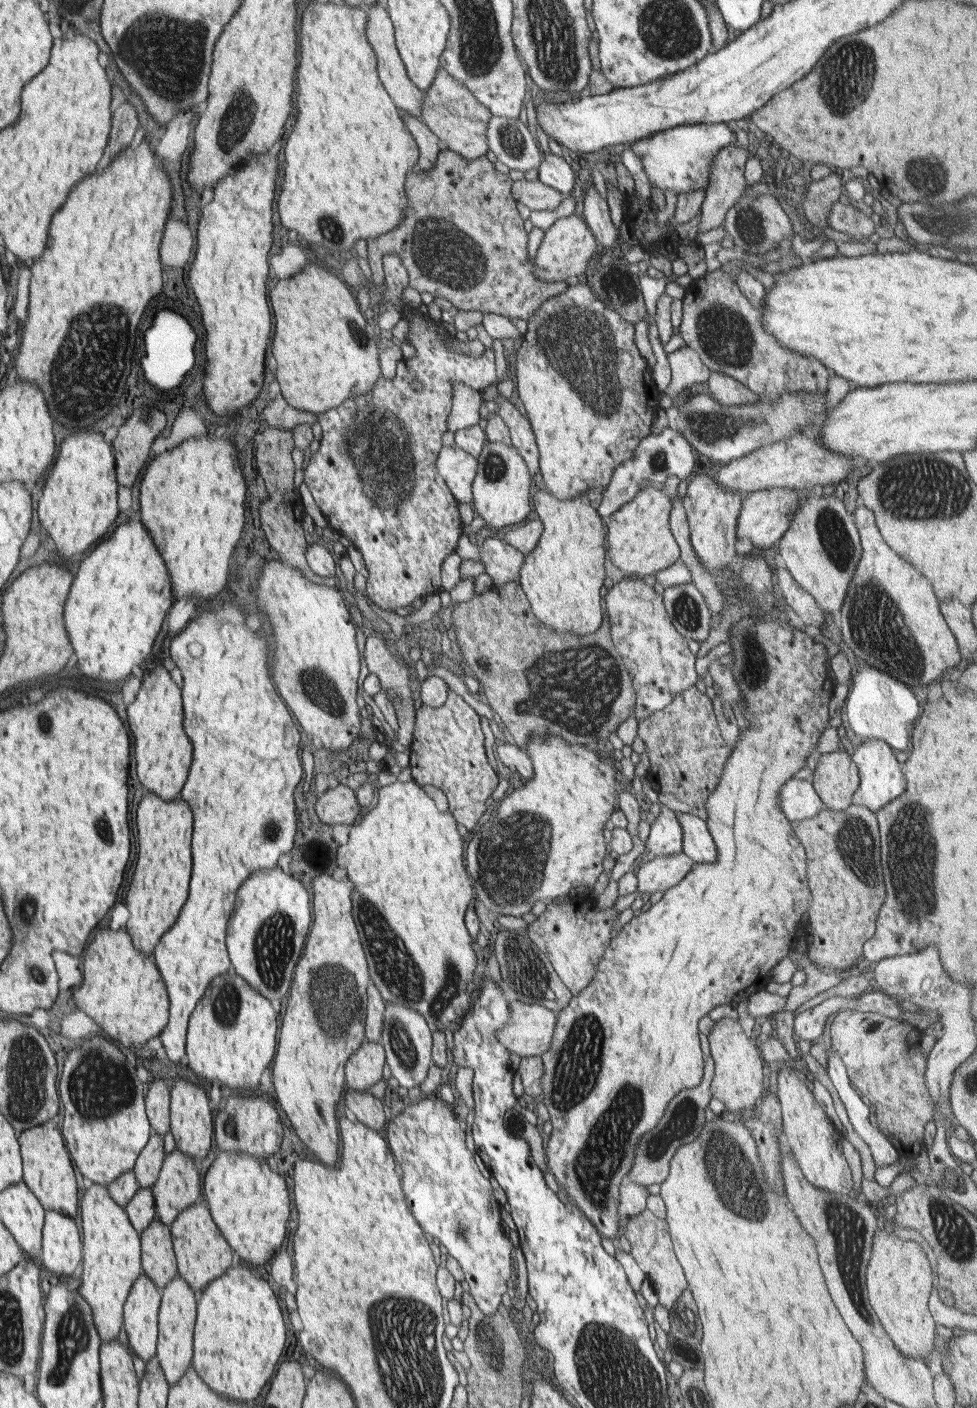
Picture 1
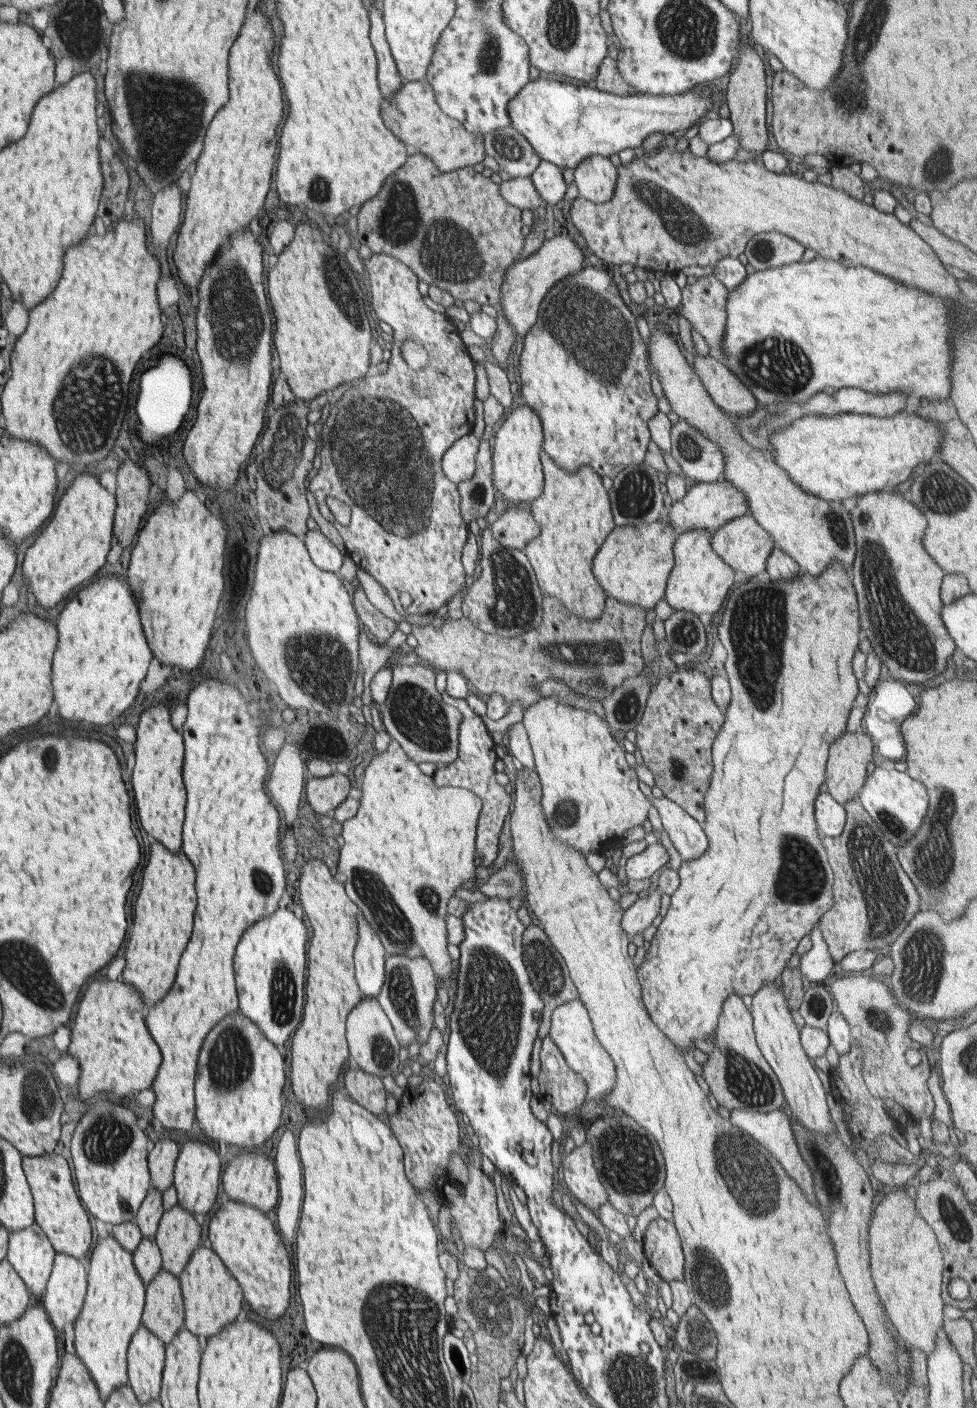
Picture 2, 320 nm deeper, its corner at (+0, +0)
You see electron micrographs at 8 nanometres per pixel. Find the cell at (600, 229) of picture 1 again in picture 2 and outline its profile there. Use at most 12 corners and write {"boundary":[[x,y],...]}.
{"boundary":[[602,156],[574,168],[579,196],[608,202],[617,168]]}

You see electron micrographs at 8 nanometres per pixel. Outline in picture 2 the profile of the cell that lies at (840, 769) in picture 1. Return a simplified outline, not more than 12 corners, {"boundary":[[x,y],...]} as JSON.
{"boundary":[[864,732],[831,742],[826,786],[840,804],[857,799],[879,760]]}

